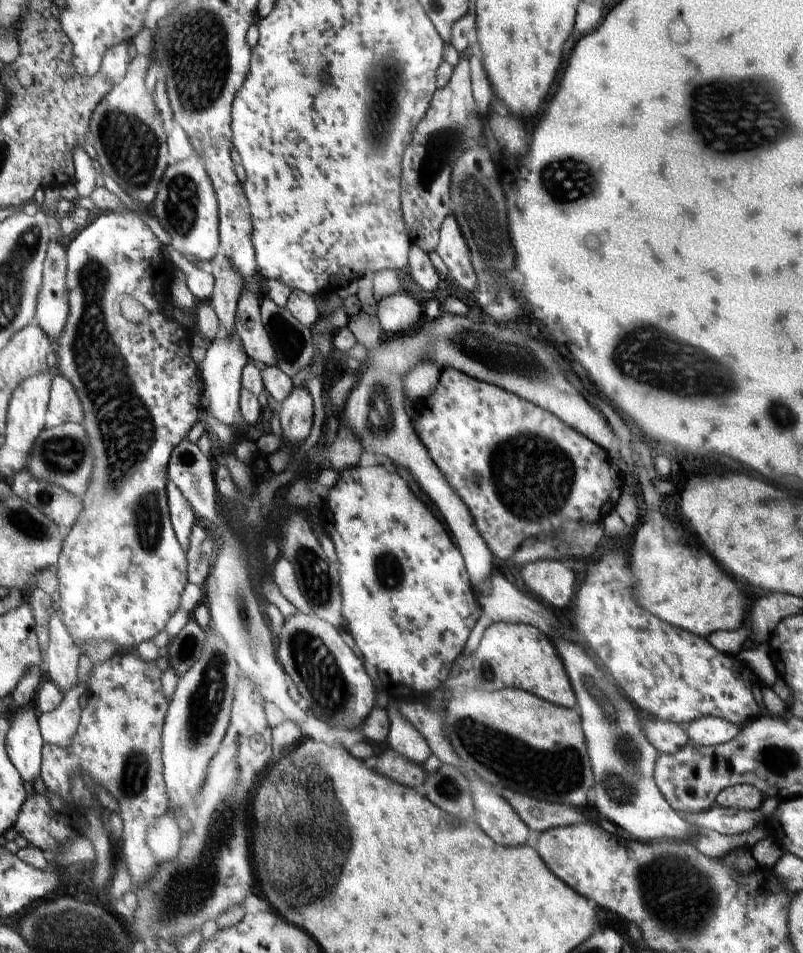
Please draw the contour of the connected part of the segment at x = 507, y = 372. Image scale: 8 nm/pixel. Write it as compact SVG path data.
M363 310L348 319L348 330L354 334L357 342L364 346L368 358L358 376L360 380L355 384L356 388L353 388L346 398L341 419L358 436L366 452L378 452L390 459L399 473L406 476L410 484L429 501L438 516L441 519L444 516L445 526L462 553L470 582L478 588L494 568L493 554L484 544L466 504L456 496L452 485L448 484L444 474L430 460L428 450L420 442L412 426L412 418L404 410L406 396L402 378L410 370L414 370L418 362L430 360L440 371L444 368L456 368L472 378L499 386L528 402L533 402L592 440L594 444L600 445L608 454L619 453L619 440L612 432L610 424L596 412L596 408L592 408L584 395L568 382L563 369L552 358L552 354L534 338L520 332L520 328L514 332L498 323L476 323L450 312L416 328L414 334L386 336L379 331L376 321L376 316L368 315Z

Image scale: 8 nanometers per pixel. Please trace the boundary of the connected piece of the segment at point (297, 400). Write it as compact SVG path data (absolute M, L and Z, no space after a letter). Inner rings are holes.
M293 386L290 396L278 407L283 440L300 444L308 438L314 418L314 402L306 386Z

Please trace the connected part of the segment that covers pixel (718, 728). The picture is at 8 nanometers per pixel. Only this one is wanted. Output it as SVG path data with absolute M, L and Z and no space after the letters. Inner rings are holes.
M705 716L692 720L690 724L681 724L690 741L702 746L720 746L740 734L740 727L720 718Z

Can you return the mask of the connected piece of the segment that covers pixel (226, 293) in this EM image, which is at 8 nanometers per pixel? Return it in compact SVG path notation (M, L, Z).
M221 252L207 263L208 271L214 277L214 292L208 303L216 313L222 333L232 336L235 332L236 308L241 291L246 284L232 262Z

